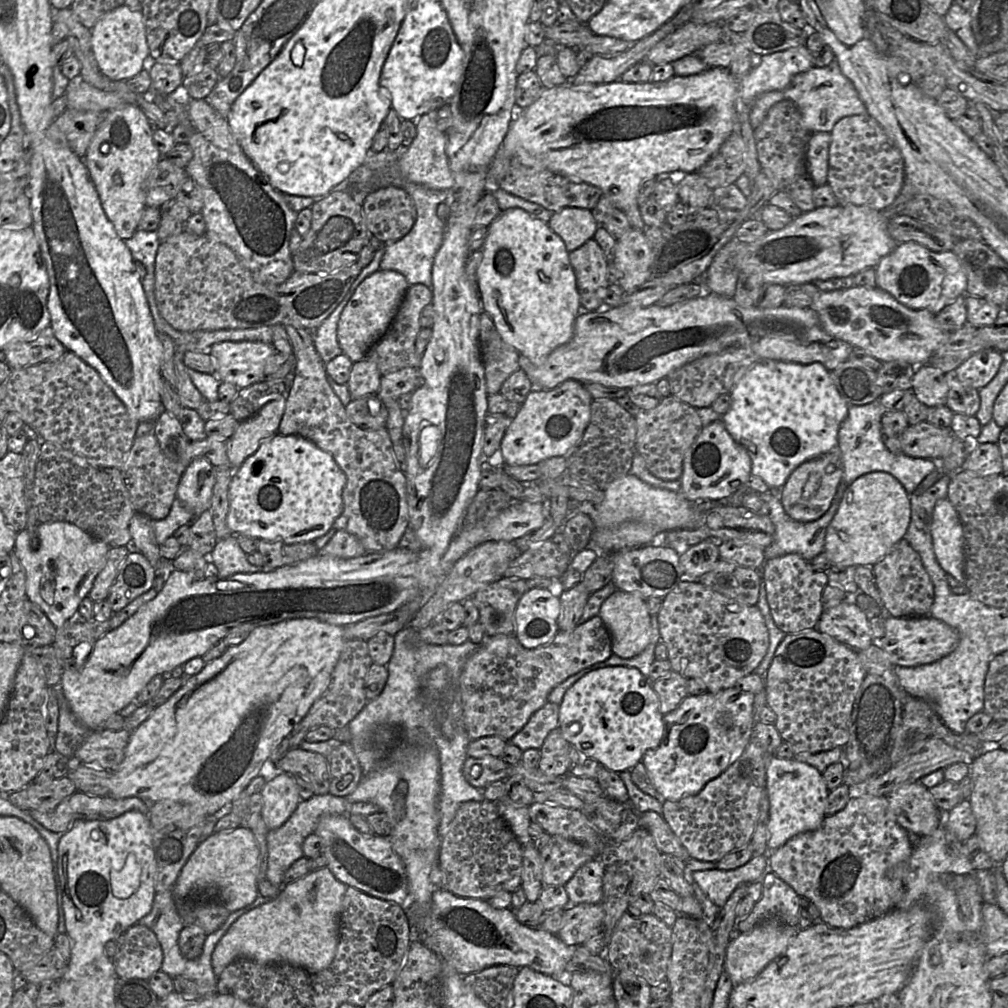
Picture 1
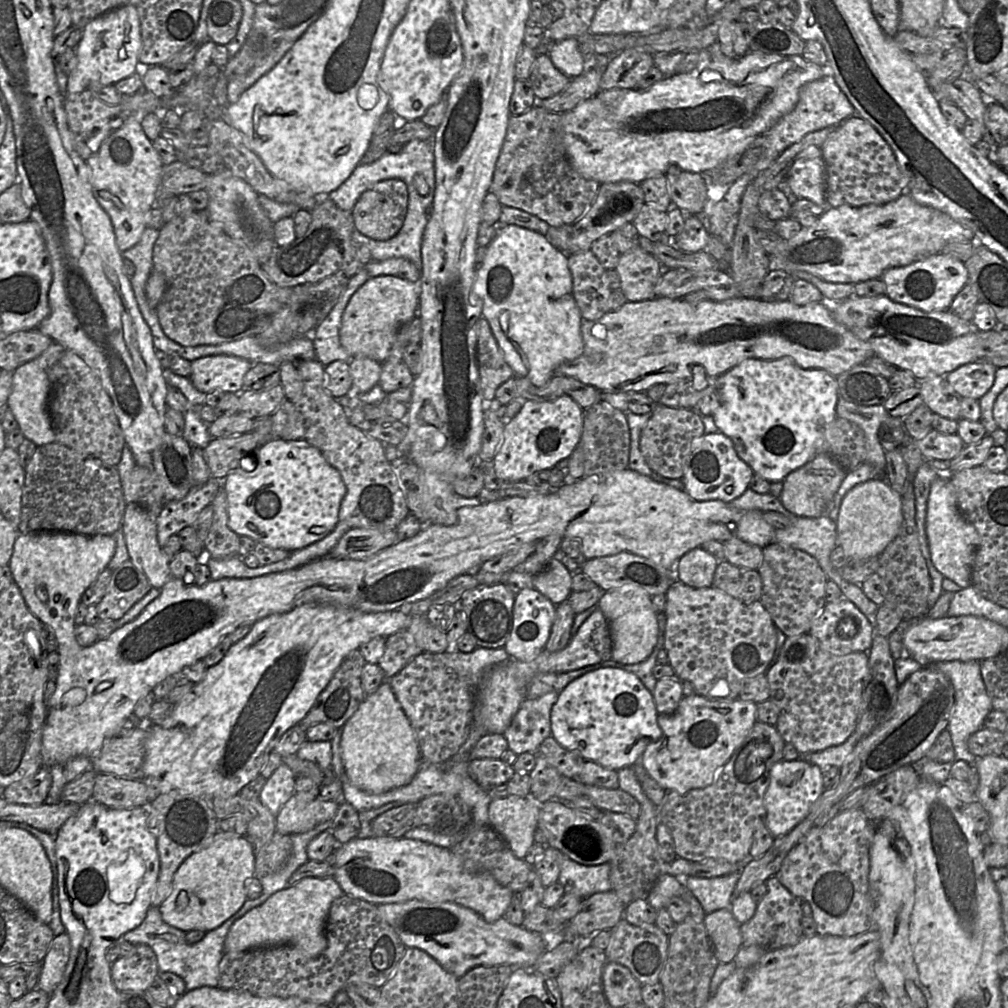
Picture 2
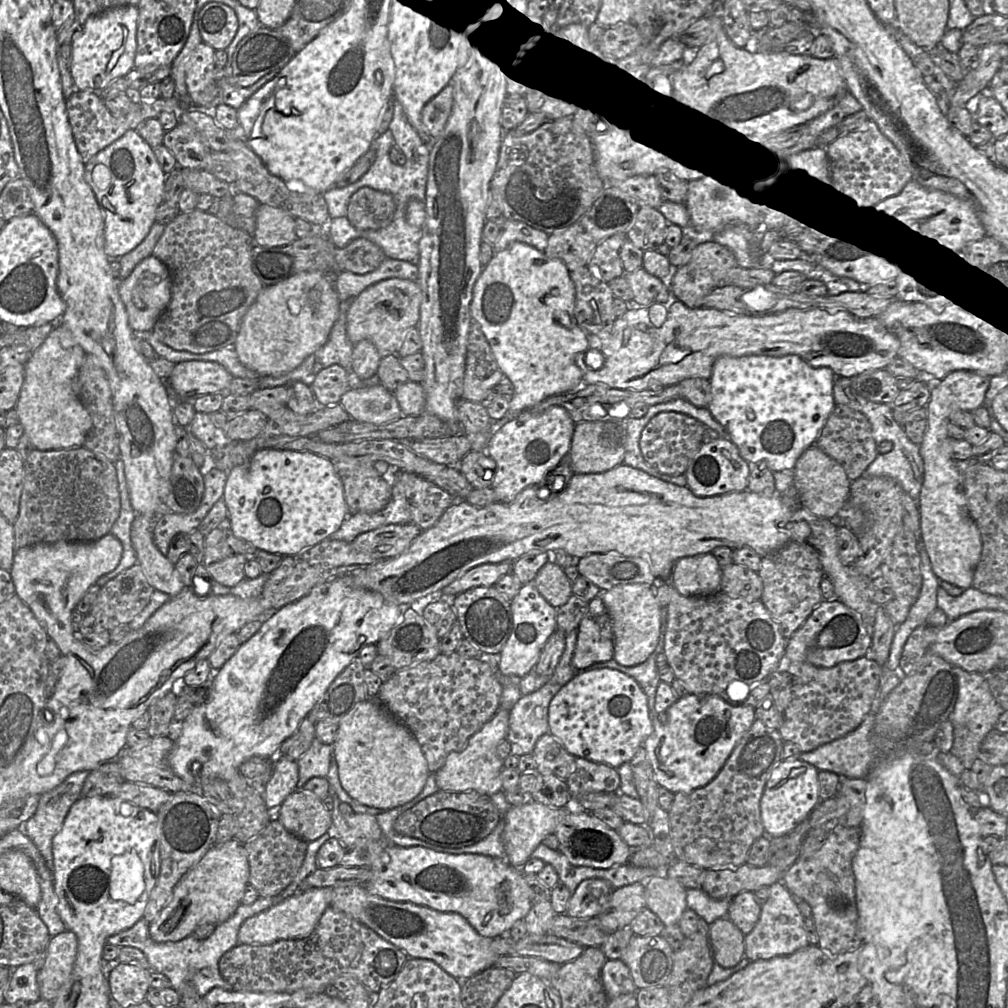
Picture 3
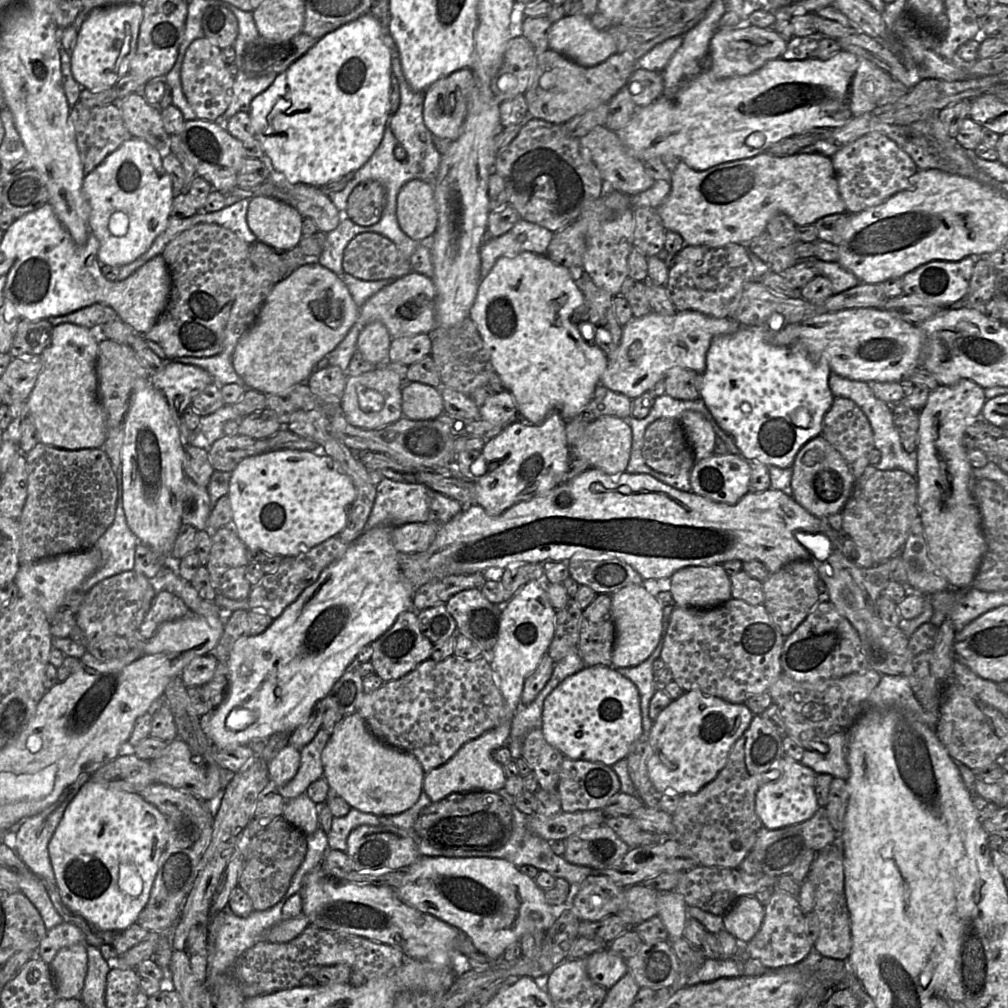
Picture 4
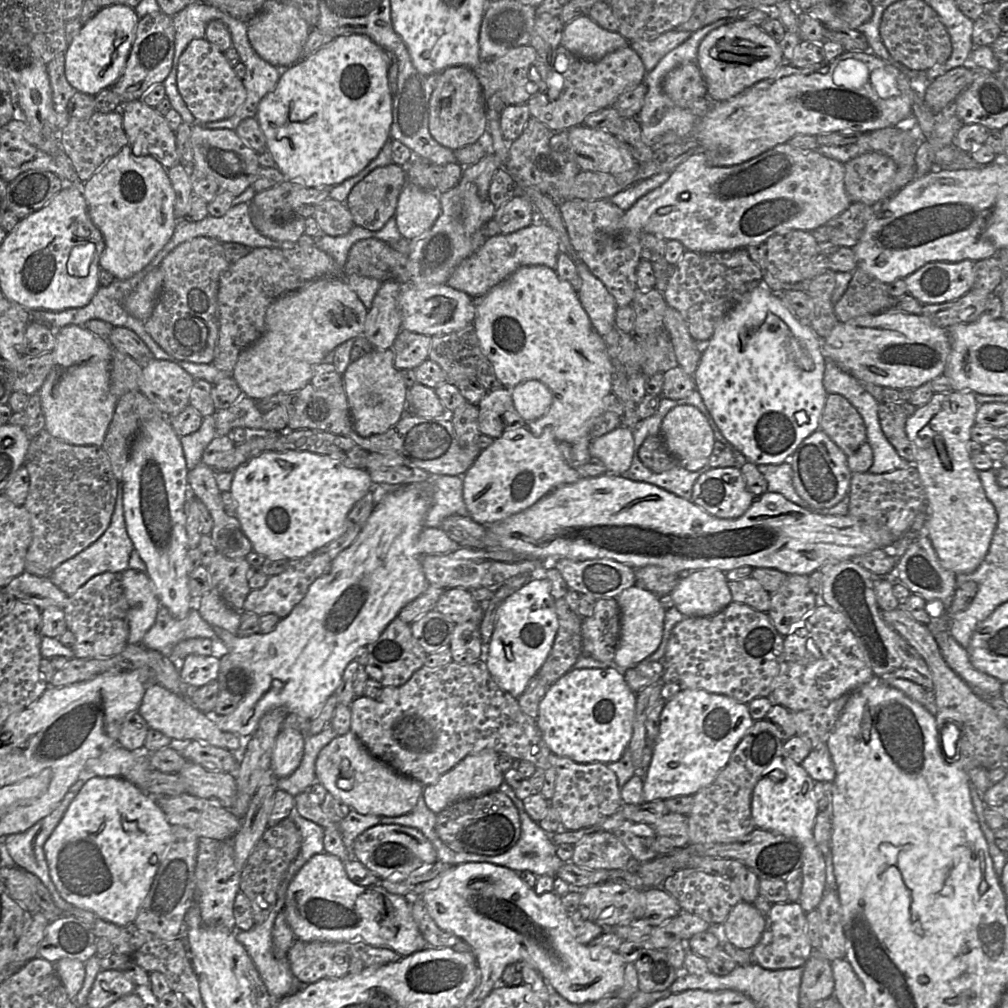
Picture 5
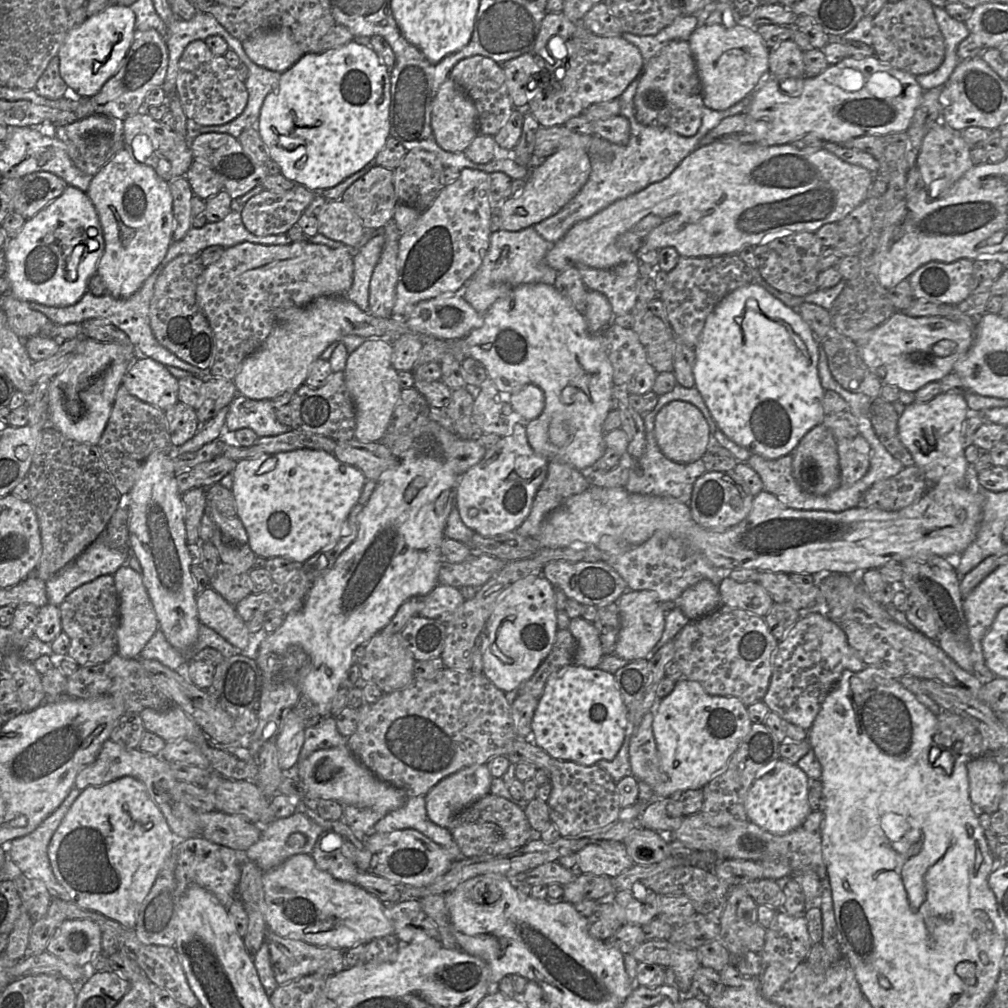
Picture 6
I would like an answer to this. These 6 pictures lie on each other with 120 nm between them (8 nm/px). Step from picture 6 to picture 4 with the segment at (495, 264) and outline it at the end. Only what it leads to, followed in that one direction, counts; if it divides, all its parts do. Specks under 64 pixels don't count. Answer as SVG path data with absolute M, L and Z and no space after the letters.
M521 219L509 232L482 245L481 281L501 257L516 257L522 252L546 255L553 236L547 228Z

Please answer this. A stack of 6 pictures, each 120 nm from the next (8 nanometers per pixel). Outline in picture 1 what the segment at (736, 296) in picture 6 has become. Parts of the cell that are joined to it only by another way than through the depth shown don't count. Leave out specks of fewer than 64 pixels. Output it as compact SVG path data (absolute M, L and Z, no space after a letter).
M760 359L742 375L730 394L732 397L730 408L721 416L721 420L732 438L748 451L751 458L751 474L764 480L769 488L782 487L789 475L800 464L816 456L836 449L838 444L839 428L848 415L848 403L843 399L836 388L831 372L819 362L800 364L771 359Z

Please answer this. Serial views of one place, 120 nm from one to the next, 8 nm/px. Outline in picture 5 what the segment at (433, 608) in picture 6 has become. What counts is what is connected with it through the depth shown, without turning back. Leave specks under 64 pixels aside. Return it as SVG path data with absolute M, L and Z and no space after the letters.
M464 588L445 589L434 609L456 624L467 621L480 623L484 614L483 605L475 601L470 591Z

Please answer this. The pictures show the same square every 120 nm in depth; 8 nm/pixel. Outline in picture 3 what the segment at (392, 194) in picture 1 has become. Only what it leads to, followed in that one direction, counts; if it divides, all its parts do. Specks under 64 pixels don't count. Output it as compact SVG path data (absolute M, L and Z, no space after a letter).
M362 187L350 198L347 218L360 230L379 230L393 220L396 205L391 194Z

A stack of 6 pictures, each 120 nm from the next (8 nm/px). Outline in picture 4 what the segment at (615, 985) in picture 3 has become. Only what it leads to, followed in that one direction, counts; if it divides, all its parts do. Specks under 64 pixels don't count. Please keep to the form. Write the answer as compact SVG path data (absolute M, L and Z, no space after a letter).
M607 949L590 954L586 962L590 979L607 991L628 972L626 960Z

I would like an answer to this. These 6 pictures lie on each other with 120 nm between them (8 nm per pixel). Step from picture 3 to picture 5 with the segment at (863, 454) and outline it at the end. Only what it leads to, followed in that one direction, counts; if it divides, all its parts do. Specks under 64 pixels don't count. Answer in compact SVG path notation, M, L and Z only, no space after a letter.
M830 393L820 420L820 429L847 455L867 441L866 426L857 409L842 395Z

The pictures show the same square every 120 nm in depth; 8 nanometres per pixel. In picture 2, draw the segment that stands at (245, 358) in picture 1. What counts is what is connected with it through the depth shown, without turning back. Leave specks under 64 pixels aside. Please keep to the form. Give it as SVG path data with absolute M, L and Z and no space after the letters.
M208 355L191 361L188 378L205 394L215 390L236 392L243 389L244 376L254 365L237 356Z

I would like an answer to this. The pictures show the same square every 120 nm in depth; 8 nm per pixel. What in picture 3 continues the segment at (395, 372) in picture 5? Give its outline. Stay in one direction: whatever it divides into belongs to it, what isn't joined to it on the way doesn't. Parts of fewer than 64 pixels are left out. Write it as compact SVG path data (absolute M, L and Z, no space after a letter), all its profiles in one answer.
M382 384L372 387L348 389L340 404L351 419L362 422L384 424L405 417L393 391Z

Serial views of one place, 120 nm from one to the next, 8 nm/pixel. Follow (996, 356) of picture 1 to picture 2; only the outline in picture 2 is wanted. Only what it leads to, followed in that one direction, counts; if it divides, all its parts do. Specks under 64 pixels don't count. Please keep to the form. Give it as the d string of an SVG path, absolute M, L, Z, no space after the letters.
M982 360L959 366L945 376L961 398L979 400L993 386L997 368Z

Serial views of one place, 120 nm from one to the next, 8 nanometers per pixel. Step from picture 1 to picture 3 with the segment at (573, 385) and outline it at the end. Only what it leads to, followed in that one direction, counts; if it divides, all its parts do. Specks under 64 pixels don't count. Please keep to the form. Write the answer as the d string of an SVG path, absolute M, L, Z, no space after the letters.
M555 405L541 413L531 413L524 410L499 429L494 429L487 444L486 453L495 461L491 488L495 492L497 502L511 502L525 488L541 482L548 470L559 465L562 457L570 451L575 425L576 423L572 420L567 410Z

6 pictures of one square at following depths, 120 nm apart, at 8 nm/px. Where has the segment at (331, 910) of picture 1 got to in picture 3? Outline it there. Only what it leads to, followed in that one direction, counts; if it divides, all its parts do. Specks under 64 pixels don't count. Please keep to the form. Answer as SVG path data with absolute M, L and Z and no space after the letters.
M311 888L285 898L279 904L247 918L238 931L240 944L272 944L280 940L296 940L310 936L326 908L330 906L333 889Z

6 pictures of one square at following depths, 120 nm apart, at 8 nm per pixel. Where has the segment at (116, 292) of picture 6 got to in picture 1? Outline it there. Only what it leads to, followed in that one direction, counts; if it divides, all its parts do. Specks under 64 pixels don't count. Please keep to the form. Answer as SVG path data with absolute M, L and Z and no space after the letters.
M123 105L109 112L97 128L83 159L107 218L122 240L130 239L139 230L146 208L146 180L162 159L145 113L135 105Z

